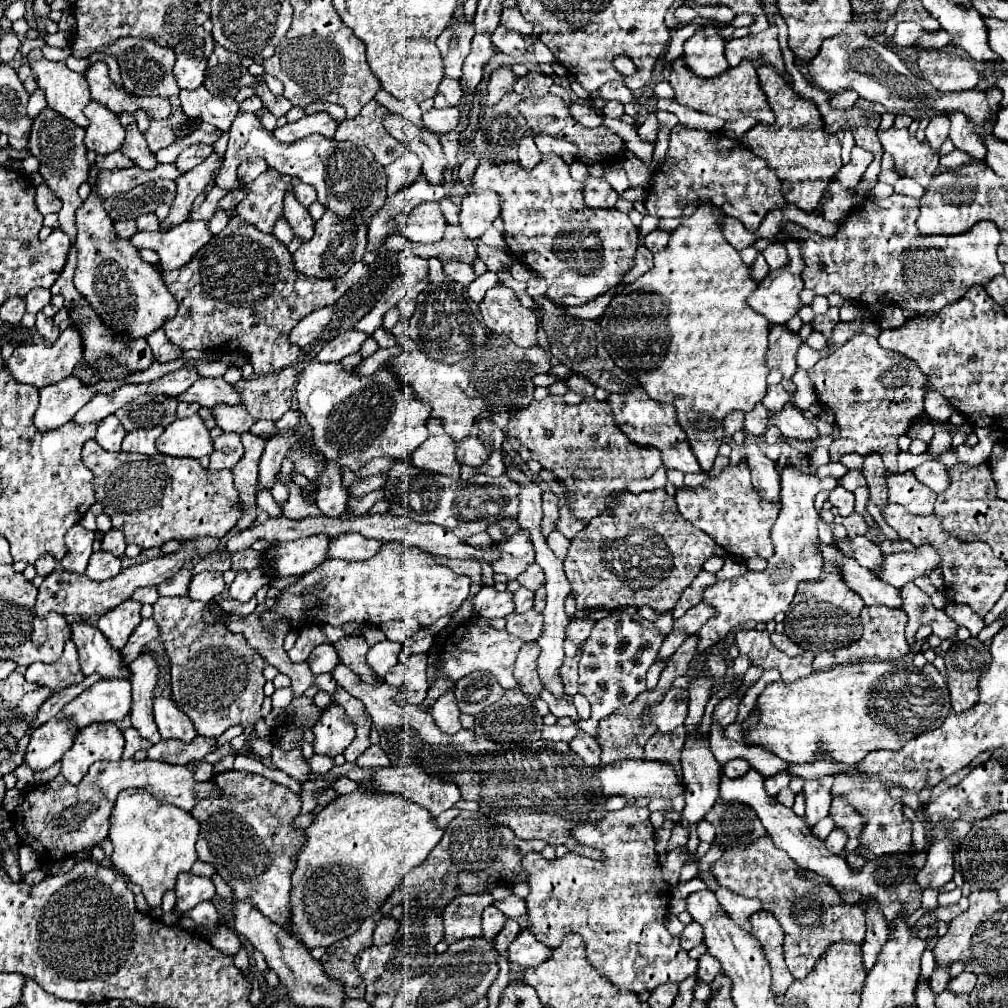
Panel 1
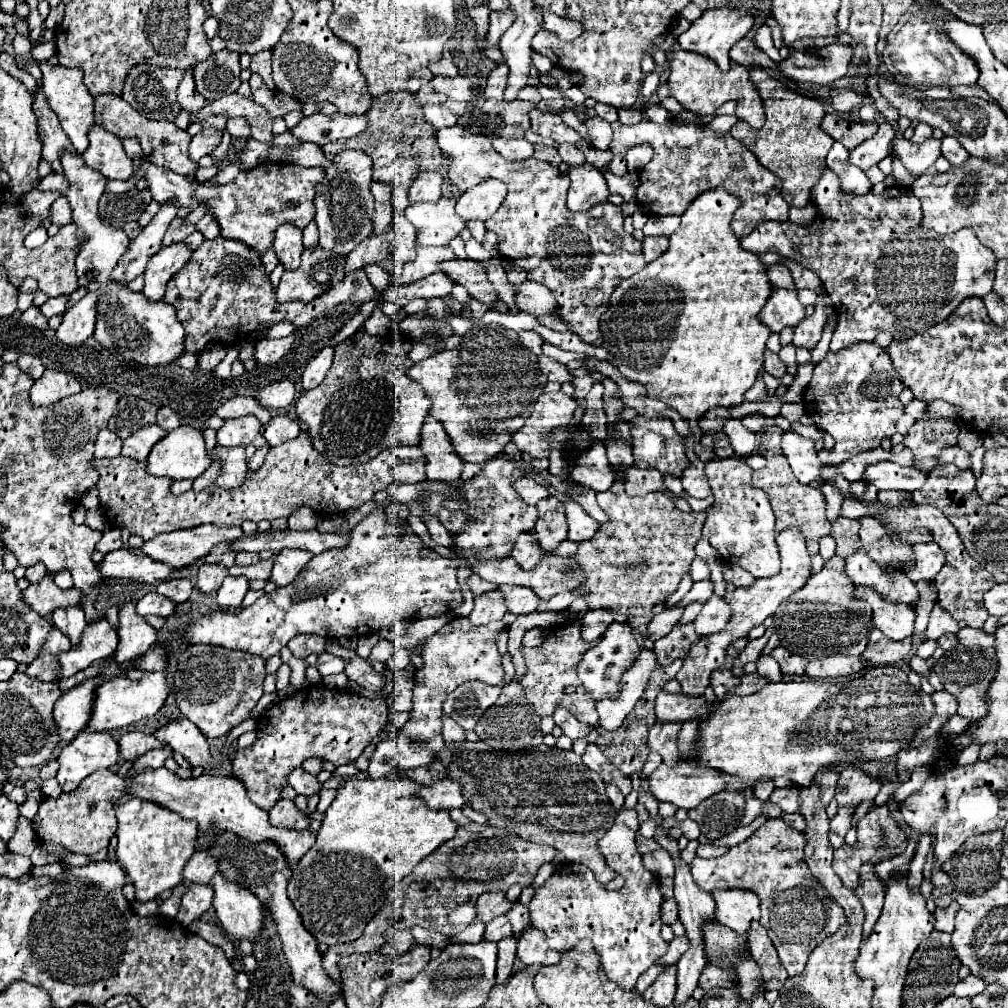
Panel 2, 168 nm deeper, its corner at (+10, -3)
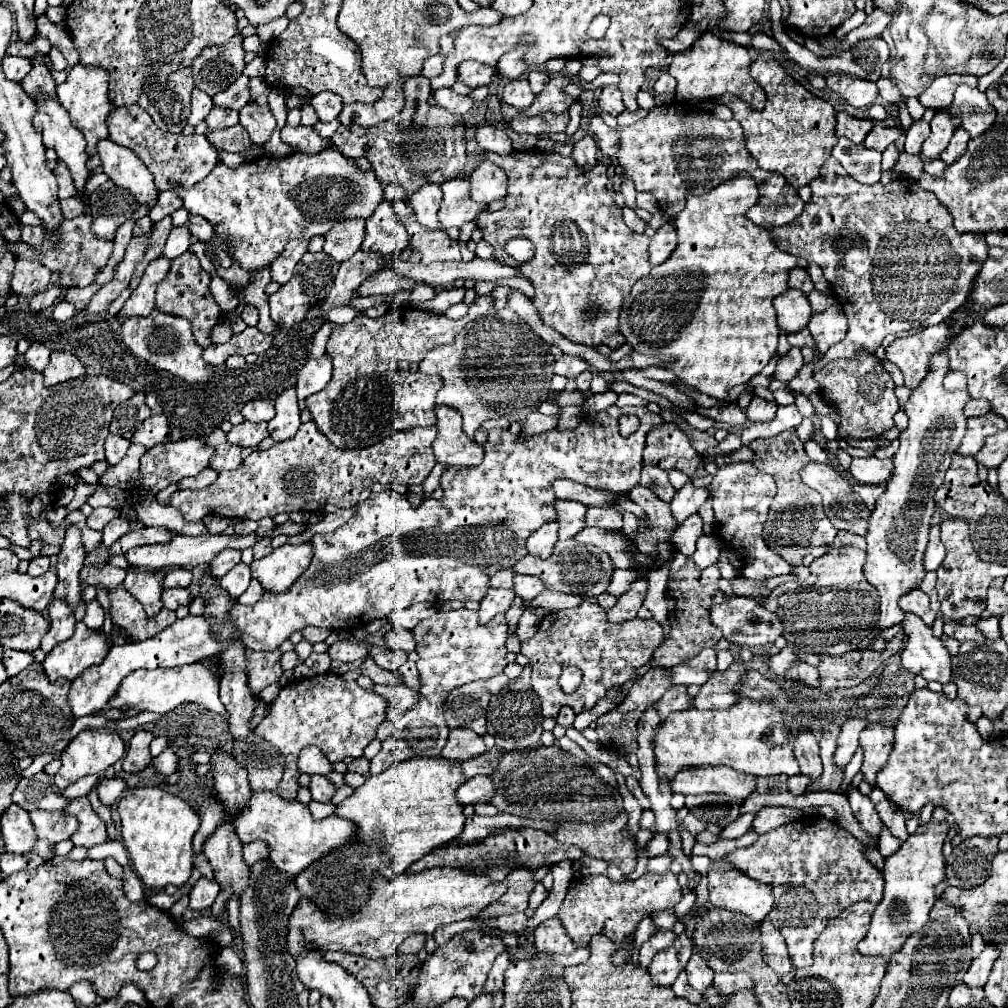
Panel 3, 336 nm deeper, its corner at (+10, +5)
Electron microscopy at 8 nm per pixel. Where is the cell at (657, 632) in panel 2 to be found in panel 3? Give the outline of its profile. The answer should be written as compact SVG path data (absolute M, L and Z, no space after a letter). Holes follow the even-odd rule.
M584 599L574 609L564 609L564 611L546 615L540 621L536 635L522 643L522 653L530 659L530 665L532 665L532 687L536 691L536 695L540 697L542 715L556 717L562 705L570 705L576 713L590 711L596 705L596 701L604 697L608 687L626 683L636 673L638 667L646 665L652 659L654 649L664 641L662 625L656 623L654 619L650 619L650 621L638 619L638 629L636 629L636 621L634 621L634 635L638 631L638 643L636 643L636 639L632 643L632 639L628 639L632 621L620 623L620 625L608 623L606 611L598 605L596 599ZM650 621L652 621L654 635L646 637L646 633L650 633ZM564 667L578 667L584 673L582 685L572 695L562 693L560 685L558 685L558 677Z

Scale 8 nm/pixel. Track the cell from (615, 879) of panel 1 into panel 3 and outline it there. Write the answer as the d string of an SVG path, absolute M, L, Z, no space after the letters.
M672 871L664 875L644 873L642 877L634 881L624 881L624 883L612 883L606 875L586 875L586 877L574 879L568 885L566 897L558 911L558 919L562 921L564 929L568 931L568 935L578 947L586 947L590 937L596 933L606 935L616 945L616 951L610 957L610 961L620 967L628 963L632 957L630 947L634 945L632 937L638 923L656 911L672 909L680 901L680 897L682 897L680 885Z

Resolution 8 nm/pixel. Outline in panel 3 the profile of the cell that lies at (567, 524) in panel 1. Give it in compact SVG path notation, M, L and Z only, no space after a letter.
M588 507L588 513L584 517L586 527L602 527L602 529L622 529L622 515L616 509L596 509Z

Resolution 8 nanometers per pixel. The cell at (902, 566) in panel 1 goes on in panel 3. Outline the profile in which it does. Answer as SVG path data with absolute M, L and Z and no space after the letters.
M936 525L930 531L928 549L924 553L924 567L926 567L926 571L936 571L940 567L942 559L944 559L944 545L940 541L940 531L938 531L938 525Z

